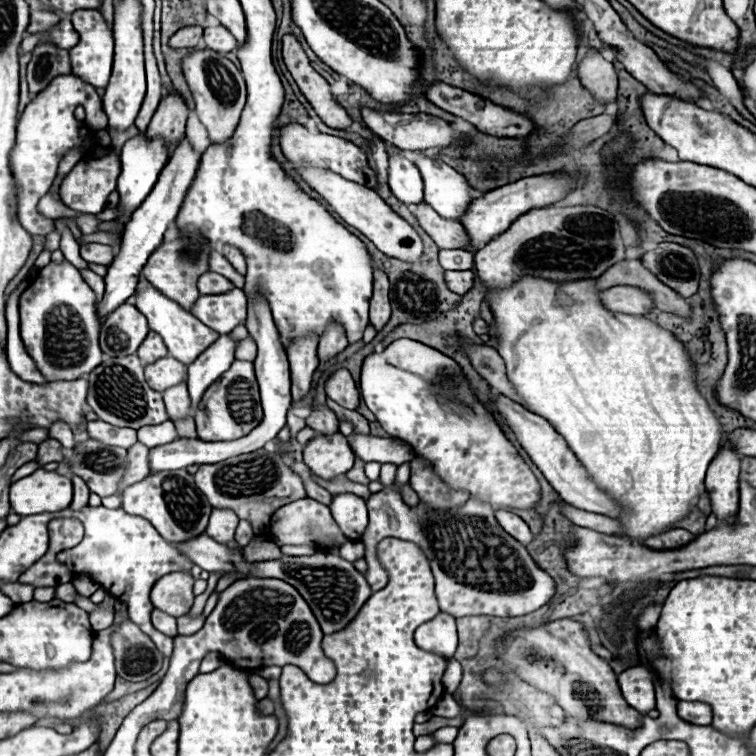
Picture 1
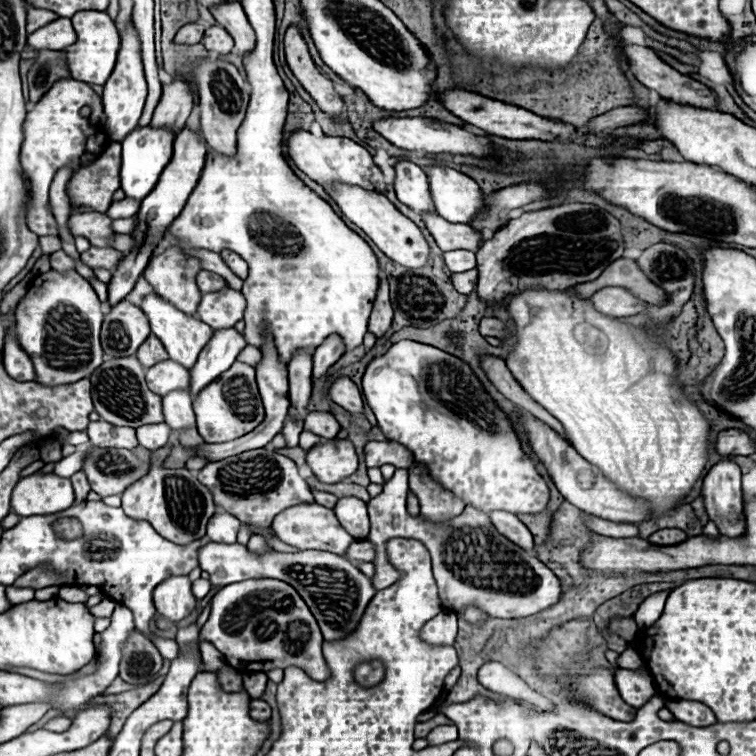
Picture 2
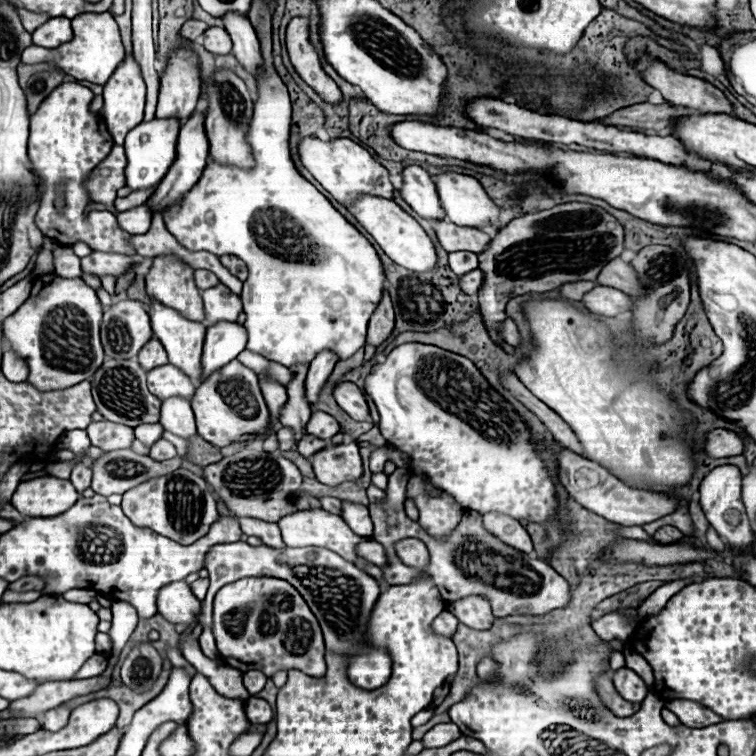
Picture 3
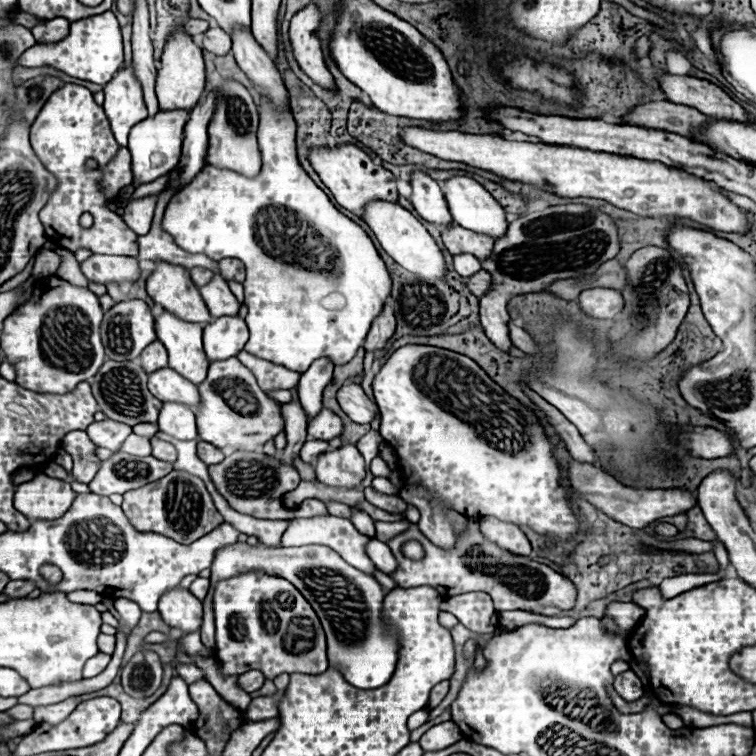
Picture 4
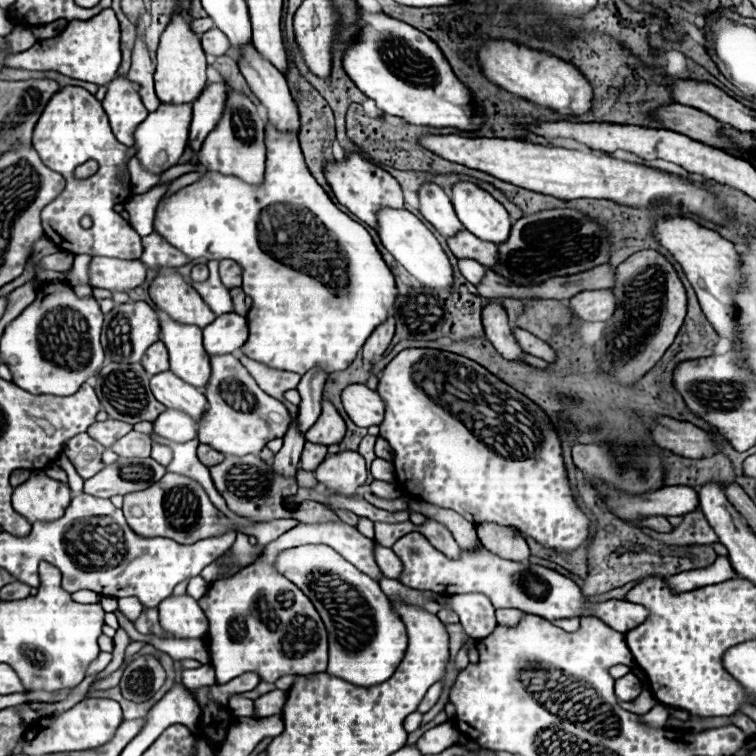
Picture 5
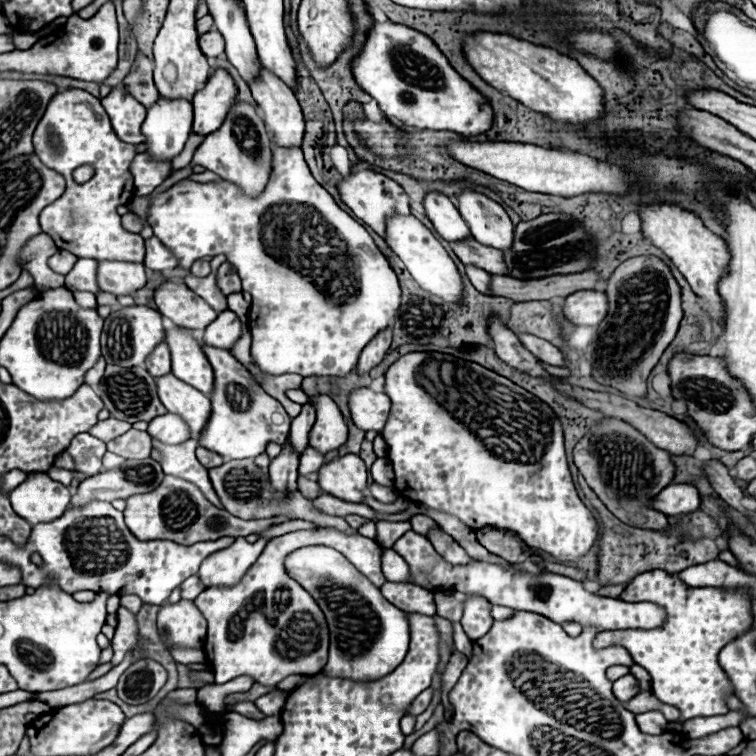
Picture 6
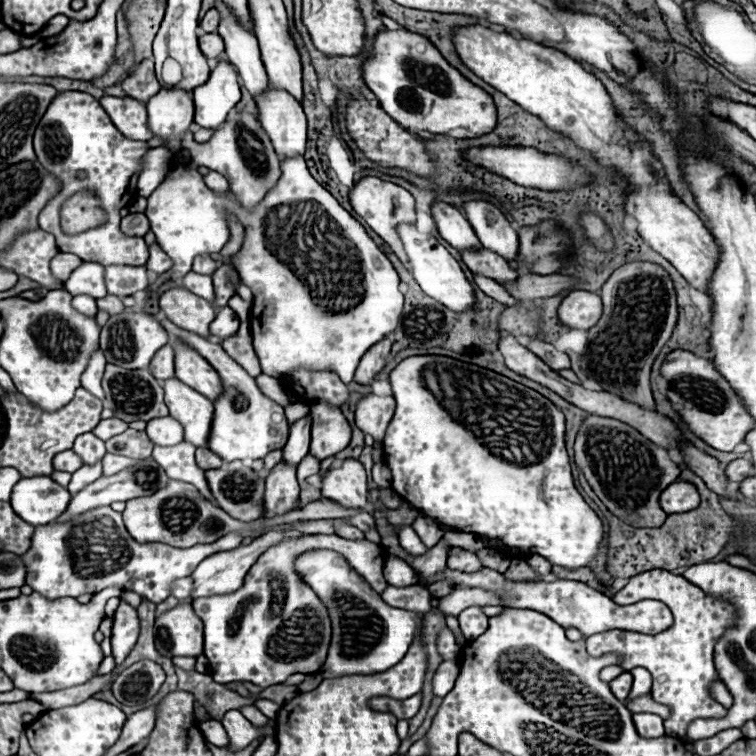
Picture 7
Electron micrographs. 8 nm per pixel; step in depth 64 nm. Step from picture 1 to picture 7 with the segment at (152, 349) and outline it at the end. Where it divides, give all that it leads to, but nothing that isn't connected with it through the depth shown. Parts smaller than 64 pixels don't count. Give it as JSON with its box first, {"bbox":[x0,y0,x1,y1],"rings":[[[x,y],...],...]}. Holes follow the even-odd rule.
{"bbox":[150,344,174,380],"rings":[[[170,344],[162,346],[156,356],[150,360],[150,372],[154,374],[154,378],[158,380],[168,380],[174,378],[174,350]]]}

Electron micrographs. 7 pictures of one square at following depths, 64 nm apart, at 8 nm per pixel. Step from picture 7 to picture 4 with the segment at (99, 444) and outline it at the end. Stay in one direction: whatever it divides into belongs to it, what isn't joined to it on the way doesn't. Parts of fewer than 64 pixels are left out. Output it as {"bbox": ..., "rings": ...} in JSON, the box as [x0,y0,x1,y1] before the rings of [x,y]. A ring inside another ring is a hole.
{"bbox":[62,430,100,484],"rings":[[[84,430],[68,432],[62,440],[62,448],[68,454],[72,454],[72,458],[74,458],[74,468],[72,468],[74,480],[82,482],[82,484],[90,484],[90,480],[98,472],[98,462],[100,460],[94,454],[96,446],[88,438],[88,434]]]}

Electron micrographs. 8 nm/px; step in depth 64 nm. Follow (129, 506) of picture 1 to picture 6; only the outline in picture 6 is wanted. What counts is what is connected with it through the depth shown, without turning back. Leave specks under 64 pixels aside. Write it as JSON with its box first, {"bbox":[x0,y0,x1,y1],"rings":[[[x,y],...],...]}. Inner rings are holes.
{"bbox":[124,476,288,544],"rings":[[[164,476],[162,484],[152,492],[138,494],[126,498],[124,520],[130,532],[138,540],[172,540],[176,544],[196,544],[204,540],[218,540],[222,536],[248,536],[266,530],[272,524],[278,524],[288,518],[274,518],[274,520],[238,520],[236,516],[228,514],[226,510],[214,508],[206,496],[200,492],[196,484],[176,476]]]}

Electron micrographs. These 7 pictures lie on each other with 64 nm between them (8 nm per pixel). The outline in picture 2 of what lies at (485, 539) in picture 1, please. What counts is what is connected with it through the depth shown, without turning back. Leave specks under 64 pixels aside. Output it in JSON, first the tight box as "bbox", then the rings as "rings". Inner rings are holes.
{"bbox":[366,468,560,618],"rings":[[[398,468],[390,480],[390,486],[384,486],[382,494],[368,502],[370,534],[366,540],[372,542],[376,550],[376,558],[372,560],[372,584],[376,590],[388,588],[400,576],[386,560],[384,544],[390,538],[414,538],[420,540],[432,556],[432,570],[444,610],[458,614],[464,608],[474,606],[494,618],[524,618],[558,602],[560,580],[538,558],[502,536],[494,528],[488,512],[466,506],[460,516],[440,524],[434,524],[420,514],[410,516],[406,510],[408,477],[406,468]]]}

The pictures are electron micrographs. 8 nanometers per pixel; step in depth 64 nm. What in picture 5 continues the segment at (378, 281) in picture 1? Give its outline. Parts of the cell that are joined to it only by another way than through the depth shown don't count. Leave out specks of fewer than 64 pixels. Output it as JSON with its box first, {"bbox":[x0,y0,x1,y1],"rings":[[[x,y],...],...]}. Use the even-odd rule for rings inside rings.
{"bbox":[362,314,394,364],"rings":[[[390,314],[380,326],[374,328],[374,332],[370,334],[370,338],[366,340],[364,350],[362,350],[364,352],[364,364],[374,362],[374,358],[382,356],[384,350],[390,346],[392,336],[394,336],[394,318]]]}

